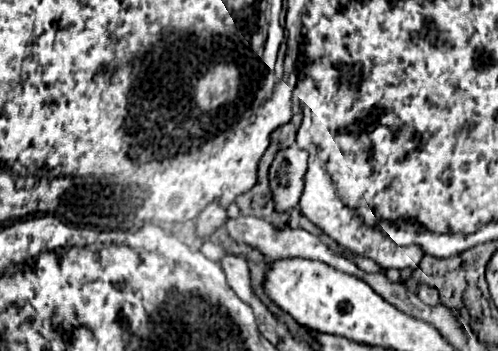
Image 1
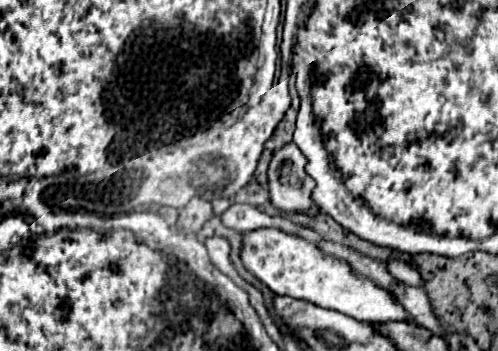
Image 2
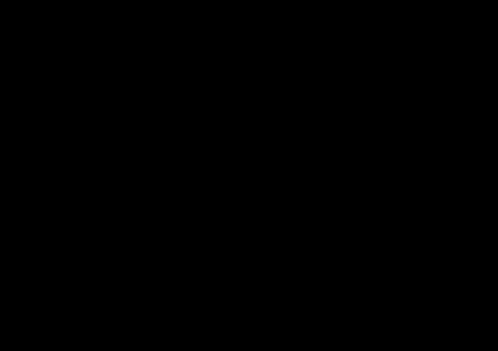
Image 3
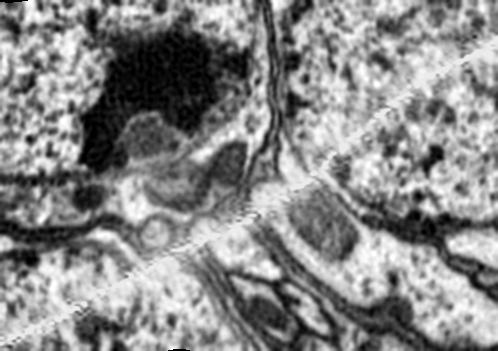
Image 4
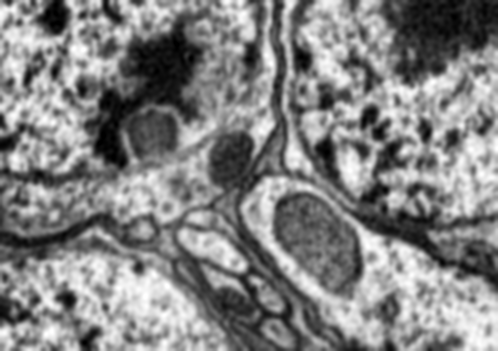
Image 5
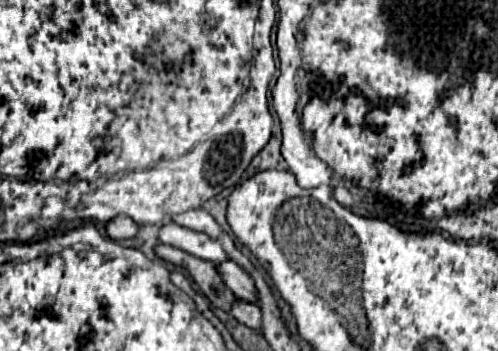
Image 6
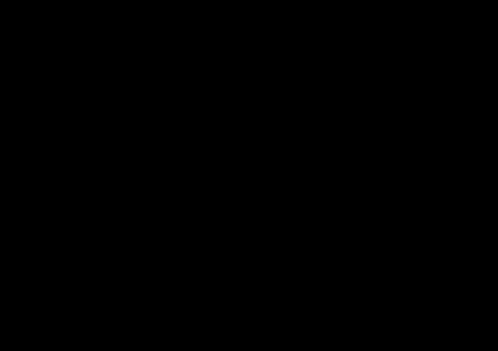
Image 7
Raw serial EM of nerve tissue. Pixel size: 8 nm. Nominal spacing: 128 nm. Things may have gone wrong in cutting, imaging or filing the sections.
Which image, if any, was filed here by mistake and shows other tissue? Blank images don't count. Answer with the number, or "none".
none

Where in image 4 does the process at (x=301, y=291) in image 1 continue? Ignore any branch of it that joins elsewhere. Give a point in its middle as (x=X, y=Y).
(x=231, y=245)

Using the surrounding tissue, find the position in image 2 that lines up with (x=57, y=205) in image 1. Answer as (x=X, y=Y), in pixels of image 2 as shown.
(x=39, y=201)

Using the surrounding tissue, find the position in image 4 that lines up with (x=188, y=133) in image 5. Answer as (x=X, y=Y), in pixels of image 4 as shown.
(x=180, y=137)

